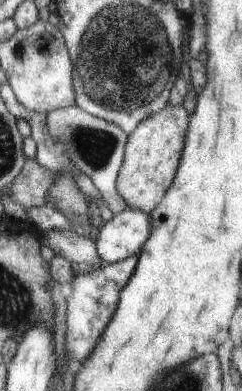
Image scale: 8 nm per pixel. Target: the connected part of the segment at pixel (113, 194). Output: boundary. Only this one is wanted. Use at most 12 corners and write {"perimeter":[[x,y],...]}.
{"perimeter":[[74,105],[46,113],[50,140],[110,212],[127,135]]}

